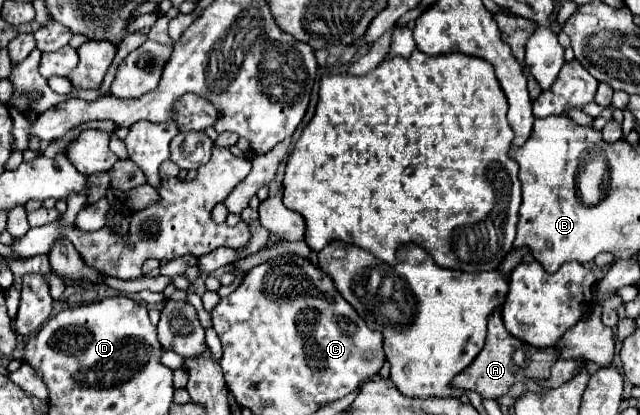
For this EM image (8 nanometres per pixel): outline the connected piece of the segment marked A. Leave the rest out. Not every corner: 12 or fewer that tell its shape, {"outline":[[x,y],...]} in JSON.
{"outline":[[489,317],[485,347],[451,387],[499,399],[549,379],[555,349],[531,347]]}

